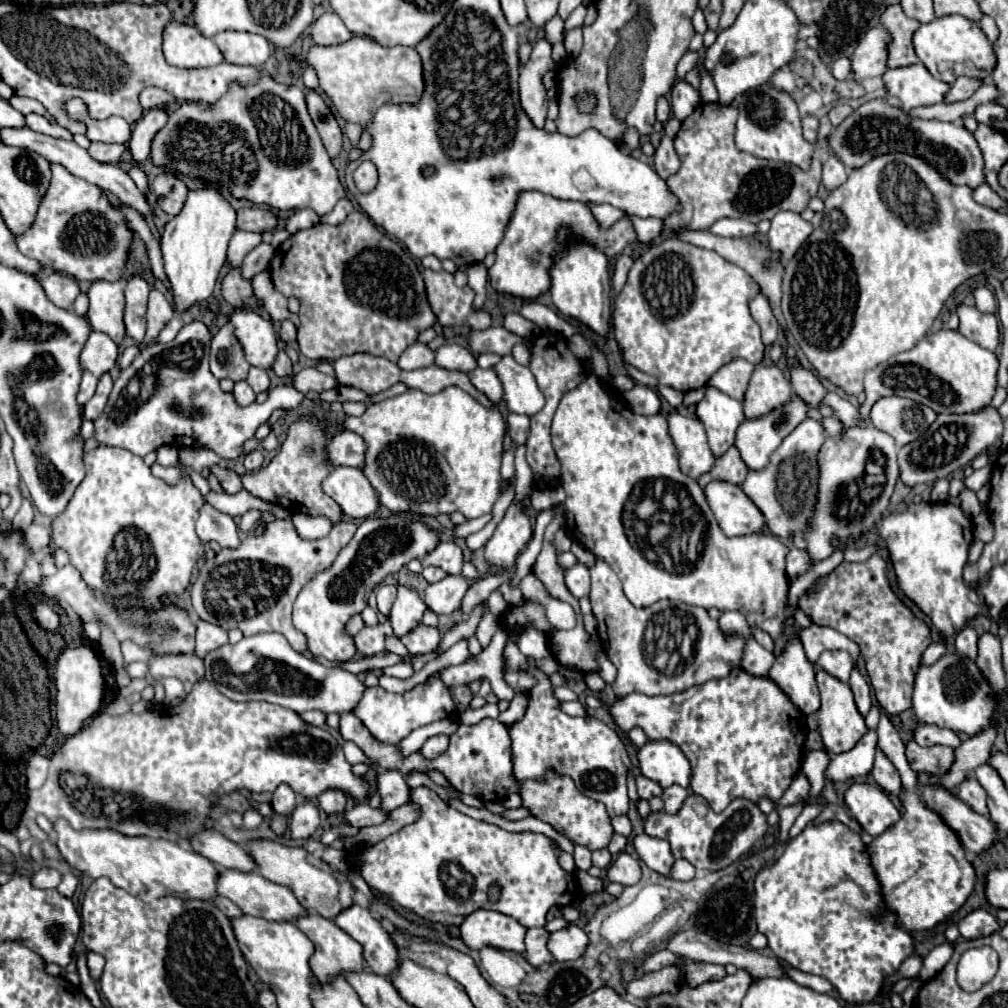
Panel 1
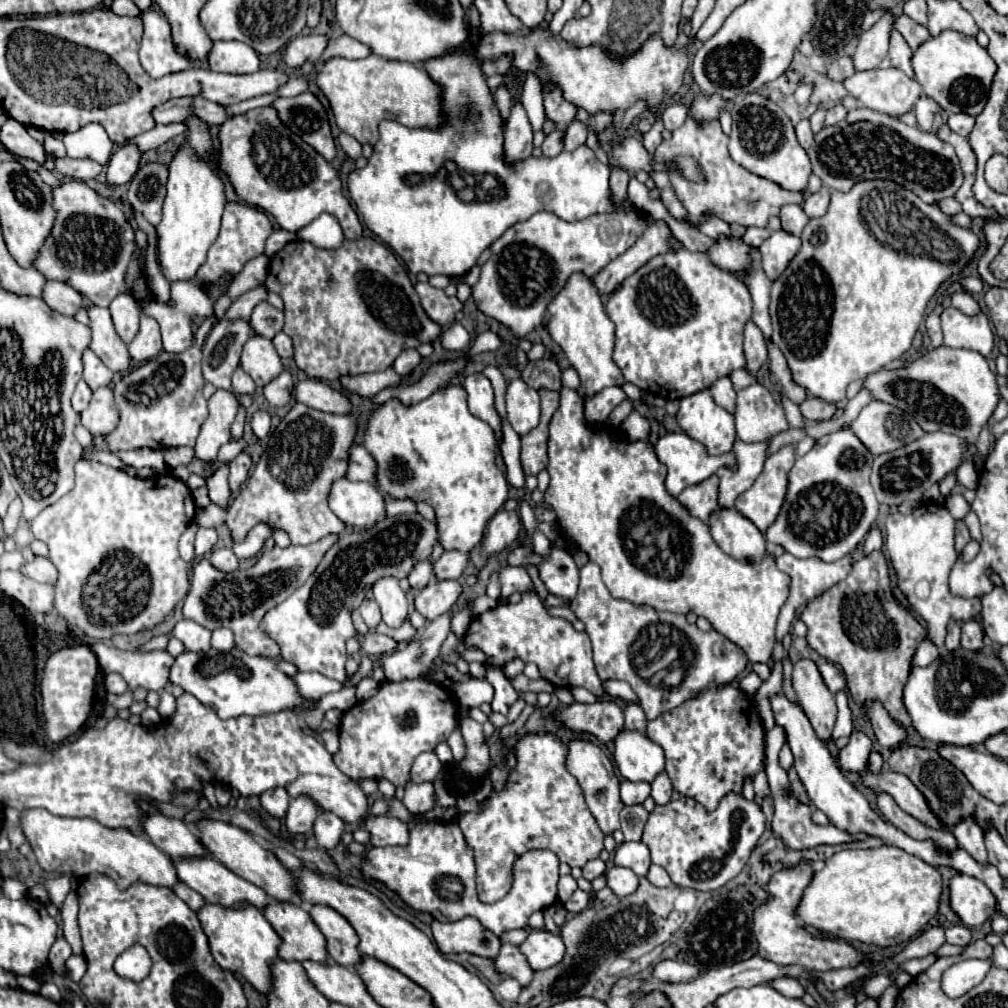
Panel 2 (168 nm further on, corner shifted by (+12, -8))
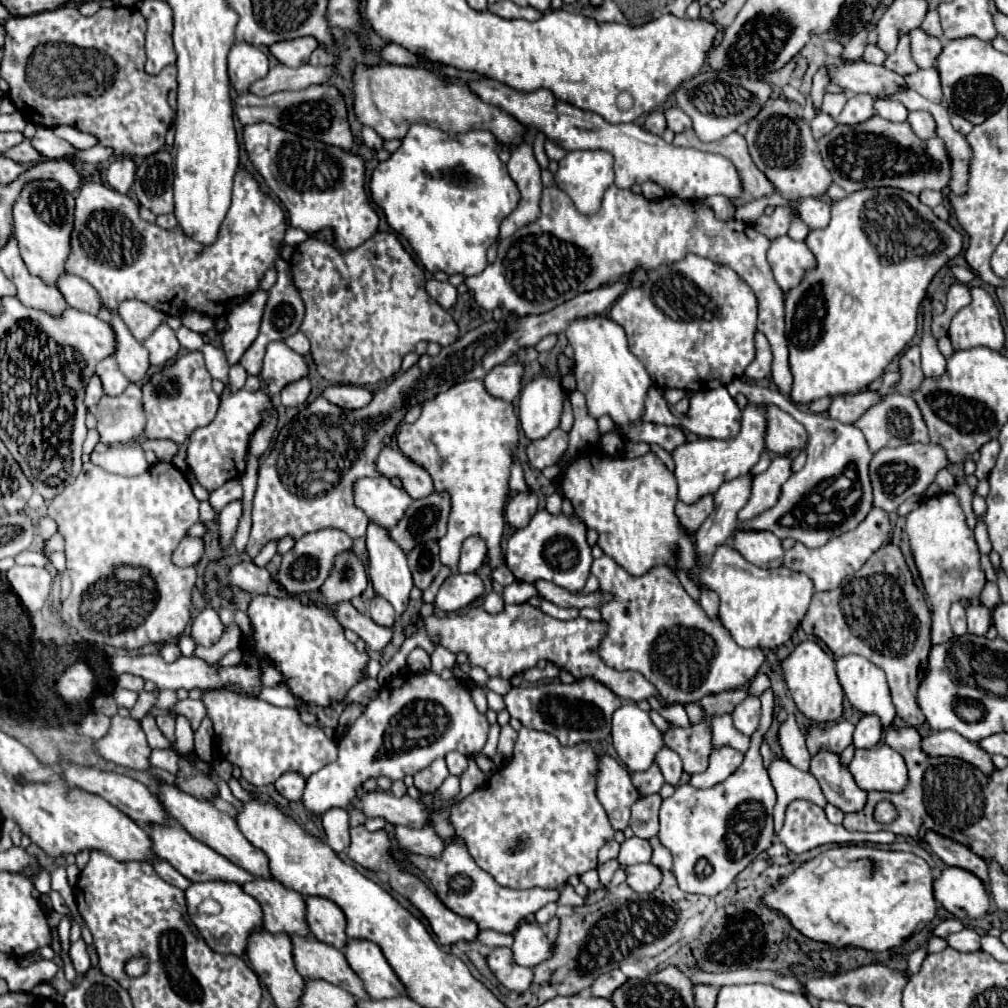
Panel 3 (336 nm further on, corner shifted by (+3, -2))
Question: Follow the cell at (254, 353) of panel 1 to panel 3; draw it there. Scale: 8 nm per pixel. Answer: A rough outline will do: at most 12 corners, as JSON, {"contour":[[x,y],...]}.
{"contour":[[271,341],[261,377],[269,395],[307,375],[307,363],[283,341]]}

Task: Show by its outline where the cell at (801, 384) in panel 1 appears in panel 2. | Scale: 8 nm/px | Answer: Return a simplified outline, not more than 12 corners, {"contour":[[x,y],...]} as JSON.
{"contour":[[806,399],[800,411],[806,419],[826,421],[836,413],[834,403]]}

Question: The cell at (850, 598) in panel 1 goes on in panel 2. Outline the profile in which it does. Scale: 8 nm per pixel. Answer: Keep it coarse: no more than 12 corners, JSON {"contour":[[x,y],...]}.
{"contour":[[882,551],[804,607],[808,645],[902,727],[926,629]]}

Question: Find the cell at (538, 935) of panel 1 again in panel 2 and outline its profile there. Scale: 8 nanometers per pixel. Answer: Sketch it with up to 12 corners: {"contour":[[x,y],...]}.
{"contour":[[502,945],[494,959],[500,975],[522,987],[532,981],[532,969],[516,945]]}

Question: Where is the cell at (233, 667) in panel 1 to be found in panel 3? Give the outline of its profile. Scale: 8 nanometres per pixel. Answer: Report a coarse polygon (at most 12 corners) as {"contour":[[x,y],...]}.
{"contour":[[115,655],[115,675],[133,673],[159,689],[227,689],[257,697],[261,671],[221,667],[197,655]]}

